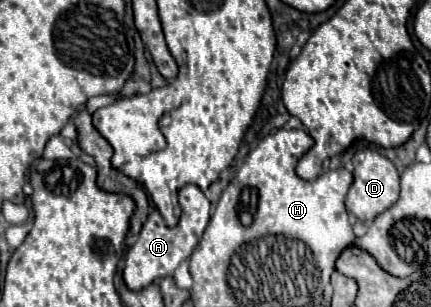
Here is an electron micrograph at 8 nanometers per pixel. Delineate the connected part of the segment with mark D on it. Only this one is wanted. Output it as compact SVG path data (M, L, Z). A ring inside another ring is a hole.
M361 149L353 155L353 185L345 197L347 211L359 221L373 221L379 213L387 211L399 199L399 173L395 165L373 149Z

